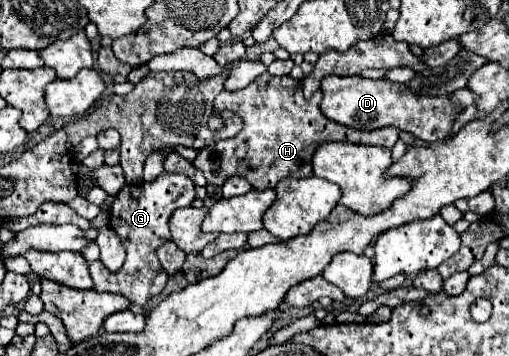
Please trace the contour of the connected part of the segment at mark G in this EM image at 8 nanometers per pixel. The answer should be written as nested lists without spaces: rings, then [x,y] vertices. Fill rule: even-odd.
[[[160,174],[154,182],[126,184],[114,198],[110,206],[110,228],[118,234],[122,246],[126,248],[126,260],[120,272],[110,272],[100,260],[90,264],[90,274],[94,280],[96,292],[120,294],[126,300],[144,306],[150,298],[158,296],[168,280],[168,274],[156,258],[156,248],[170,240],[168,220],[176,208],[190,206],[196,198],[194,182],[180,174]],[[114,210],[114,212],[112,212]]]

